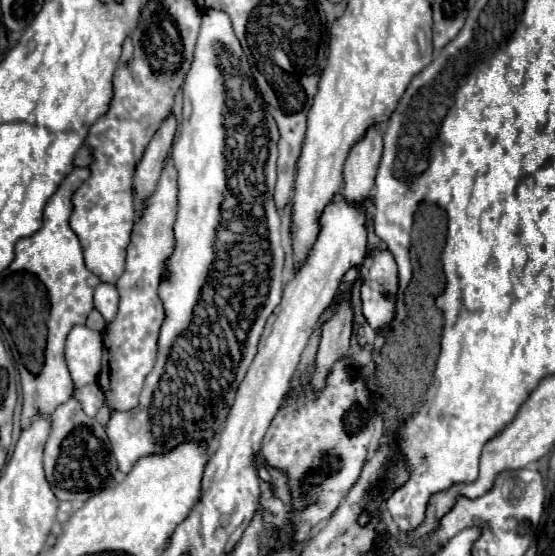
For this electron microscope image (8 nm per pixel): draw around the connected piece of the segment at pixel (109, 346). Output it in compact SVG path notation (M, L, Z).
M172 158L166 160L156 192L146 202L146 210L136 218L132 240L126 256L126 270L118 278L116 288L120 294L118 316L108 324L104 332L104 358L100 370L100 388L104 392L106 406L116 410L132 410L138 404L144 378L152 372L158 356L158 336L160 326L164 324L166 312L158 296L158 286L164 278L166 262L170 260L176 240L174 240L174 222L176 222L176 168Z

